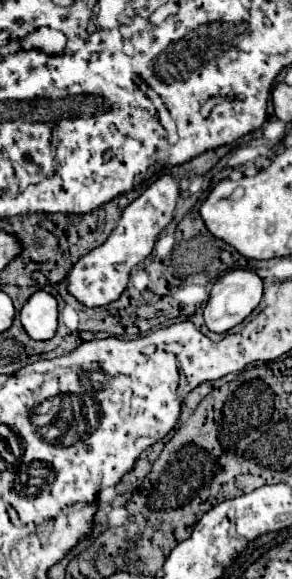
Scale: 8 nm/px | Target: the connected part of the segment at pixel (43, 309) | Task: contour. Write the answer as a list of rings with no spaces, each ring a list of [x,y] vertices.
[[[36,291],[22,307],[20,321],[34,341],[48,341],[56,333],[56,299],[46,291]]]

